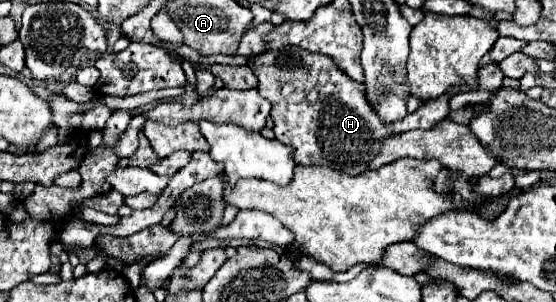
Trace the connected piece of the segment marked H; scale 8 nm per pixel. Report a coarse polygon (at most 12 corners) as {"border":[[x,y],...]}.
{"border":[[293,46],[249,58],[295,162],[369,170],[451,94],[381,124],[363,84]]}

